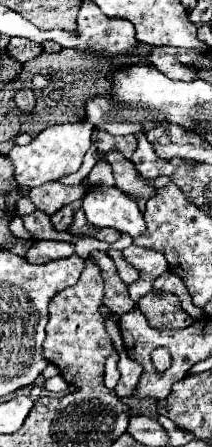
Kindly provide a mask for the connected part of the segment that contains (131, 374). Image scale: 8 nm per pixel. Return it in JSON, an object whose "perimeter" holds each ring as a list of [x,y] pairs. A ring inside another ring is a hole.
{"perimeter":[[[124,350],[119,353],[118,370],[121,372],[121,380],[115,388],[117,396],[125,398],[125,396],[131,396],[135,386],[137,386],[137,380],[143,372],[143,367],[136,361],[129,358],[127,352]]]}

